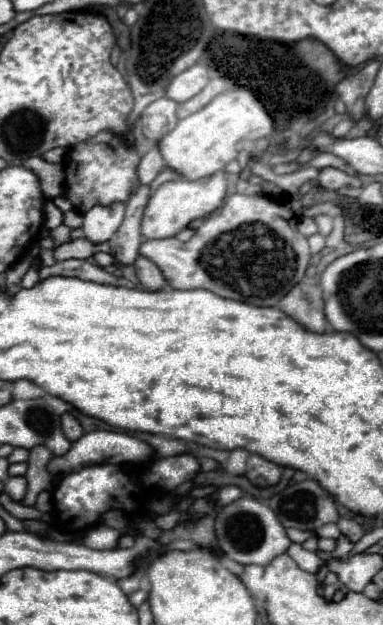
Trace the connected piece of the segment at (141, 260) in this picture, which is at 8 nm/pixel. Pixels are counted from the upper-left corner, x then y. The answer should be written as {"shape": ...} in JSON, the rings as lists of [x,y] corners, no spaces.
{"shape":[[[138,255],[138,259],[134,261],[134,269],[138,275],[138,281],[148,289],[148,291],[156,291],[160,287],[166,285],[166,279],[162,275],[162,271],[154,265],[154,261]]]}

